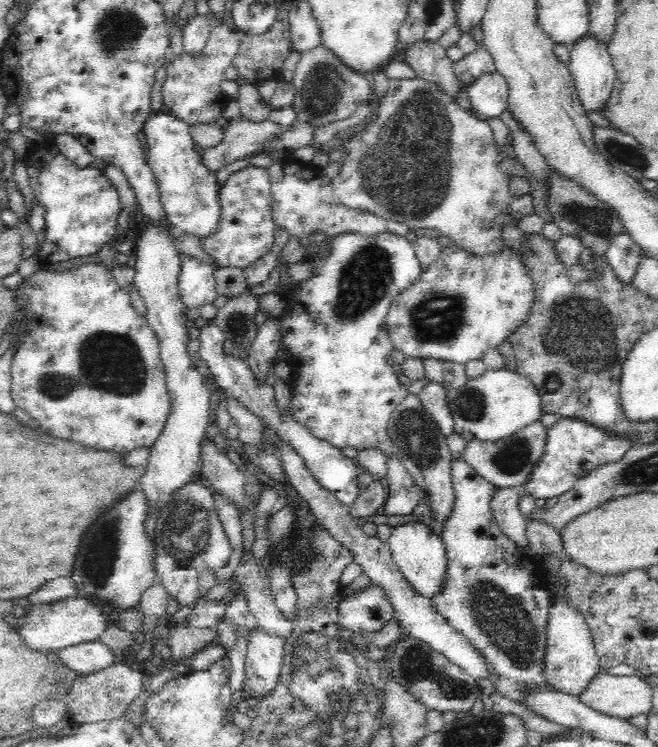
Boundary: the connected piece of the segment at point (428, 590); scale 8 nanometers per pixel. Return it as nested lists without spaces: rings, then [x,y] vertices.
[[[412,522],[390,529],[388,538],[391,559],[403,581],[417,597],[432,601],[444,592],[448,584],[448,557],[444,541],[423,523]]]

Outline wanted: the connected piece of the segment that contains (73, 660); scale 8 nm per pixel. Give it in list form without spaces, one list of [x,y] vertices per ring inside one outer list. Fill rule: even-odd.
[[[100,640],[68,646],[59,651],[59,655],[76,676],[96,674],[114,664],[114,654]]]

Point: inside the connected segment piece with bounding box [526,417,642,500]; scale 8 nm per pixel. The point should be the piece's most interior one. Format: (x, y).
(574, 448)

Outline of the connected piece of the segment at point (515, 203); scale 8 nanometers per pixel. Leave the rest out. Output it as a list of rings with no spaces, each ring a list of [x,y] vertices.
[[[418,78],[414,79],[391,79],[387,88],[387,93],[380,97],[381,101],[378,106],[378,112],[374,121],[366,123],[364,130],[352,137],[351,140],[344,143],[347,154],[342,162],[340,174],[332,180],[332,192],[334,198],[344,206],[358,210],[360,212],[370,212],[375,215],[380,215],[385,219],[392,219],[406,224],[410,230],[424,230],[424,232],[434,232],[434,234],[446,236],[450,238],[449,245],[453,246],[461,253],[465,253],[469,258],[479,261],[480,258],[493,257],[494,254],[502,252],[506,247],[506,241],[502,232],[506,226],[517,226],[518,222],[524,216],[530,216],[537,212],[534,205],[534,198],[530,193],[525,193],[520,196],[508,196],[507,184],[508,178],[502,176],[495,167],[495,160],[499,148],[494,139],[492,129],[490,129],[486,120],[482,118],[474,118],[469,111],[458,107],[447,96],[442,94],[442,91],[432,84],[428,84]]]

